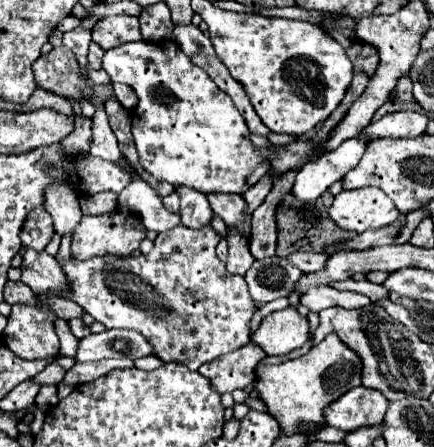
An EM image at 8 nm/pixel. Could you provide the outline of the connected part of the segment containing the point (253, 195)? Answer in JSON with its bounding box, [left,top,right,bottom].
[243,176,273,212]

